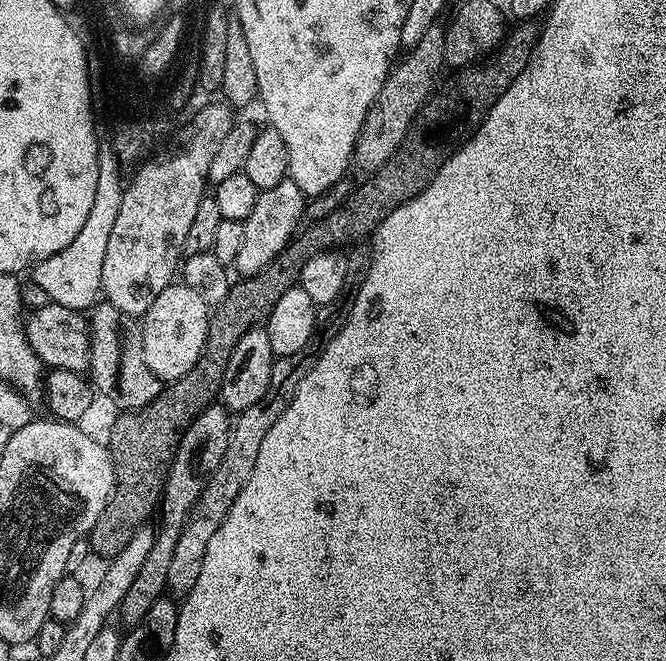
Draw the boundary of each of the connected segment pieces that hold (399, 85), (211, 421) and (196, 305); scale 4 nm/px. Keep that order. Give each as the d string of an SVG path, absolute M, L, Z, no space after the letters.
M434 23L422 35L422 40L404 54L404 61L402 58L389 72L382 90L378 90L378 98L374 98L362 122L360 136L352 151L353 169L357 168L364 174L377 172L398 150L398 146L406 138L406 130L410 130L414 118L429 99L433 91L432 83L435 82L440 67L445 67L444 34L445 29L439 23Z
M215 404L208 407L202 414L192 420L190 427L183 434L176 447L175 457L168 468L167 478L164 480L164 489L161 492L161 501L158 505L158 526L155 527L154 545L146 554L133 585L126 592L120 603L118 616L121 616L127 627L139 624L145 617L147 610L153 603L161 599L168 585L171 555L178 544L178 538L191 517L192 507L196 504L205 482L217 469L218 463L225 453L228 433L230 431L230 416L223 405Z
M173 282L154 298L154 306L142 318L142 350L146 354L146 366L154 370L161 382L171 382L182 378L198 362L204 349L210 307L202 294L183 282Z

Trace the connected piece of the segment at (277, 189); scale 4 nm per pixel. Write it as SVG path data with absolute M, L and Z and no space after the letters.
M290 178L278 182L278 186L260 189L254 202L254 210L250 210L242 226L242 247L238 249L238 258L234 265L237 277L258 274L266 266L270 266L270 262L274 262L278 254L288 249L288 245L292 243L301 227L300 219L304 216L304 203L306 203L304 191Z

